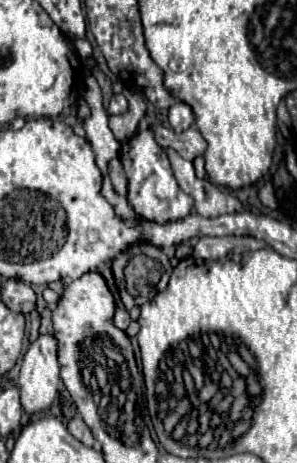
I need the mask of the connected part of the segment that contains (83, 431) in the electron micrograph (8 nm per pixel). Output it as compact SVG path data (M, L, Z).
M74 416L74 418L68 422L68 432L70 432L74 438L78 438L82 444L86 444L86 446L94 446L94 444L96 444L90 428L84 424L84 420L82 420L80 416Z

